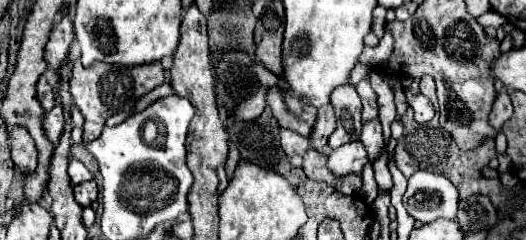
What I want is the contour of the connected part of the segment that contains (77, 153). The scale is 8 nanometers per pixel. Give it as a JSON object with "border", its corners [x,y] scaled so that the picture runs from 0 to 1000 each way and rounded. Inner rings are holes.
{"border":[[[139,600],[139,608],[135,608],[135,642],[131,642],[131,658],[135,658],[135,667],[150,667],[150,675],[158,675],[158,683],[165,692],[165,708],[169,708],[177,733],[188,717],[184,667],[158,617],[158,600]]]}

